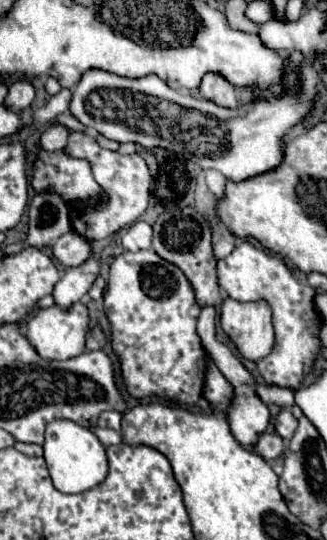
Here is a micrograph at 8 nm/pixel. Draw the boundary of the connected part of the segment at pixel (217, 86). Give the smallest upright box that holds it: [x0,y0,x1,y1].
[199,73,239,109]

